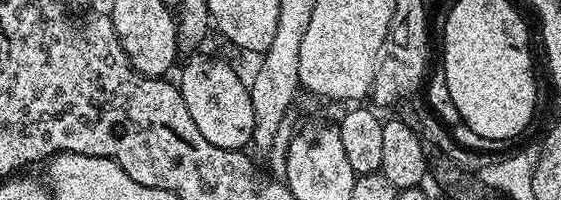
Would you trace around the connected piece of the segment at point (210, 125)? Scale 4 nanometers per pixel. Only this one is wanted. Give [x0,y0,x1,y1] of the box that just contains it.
[177,57,255,150]

